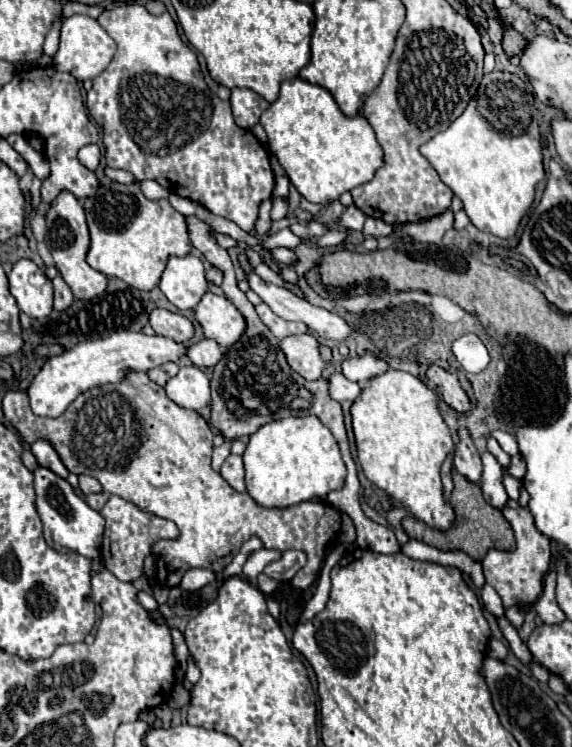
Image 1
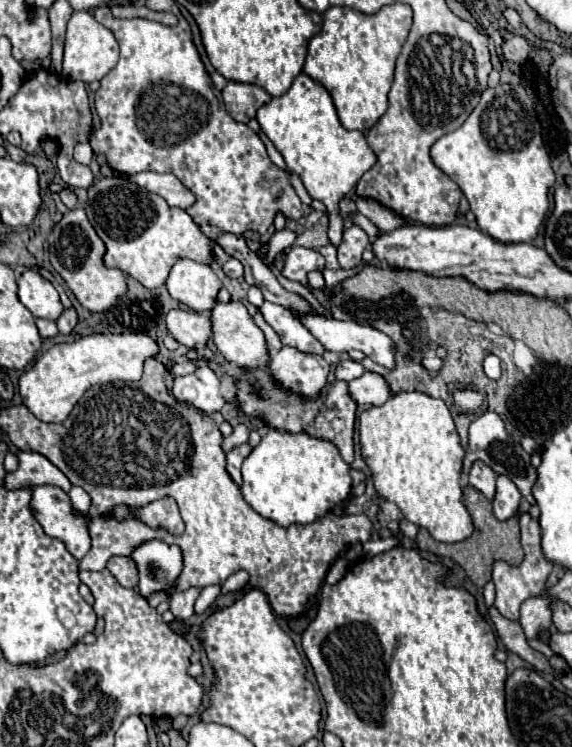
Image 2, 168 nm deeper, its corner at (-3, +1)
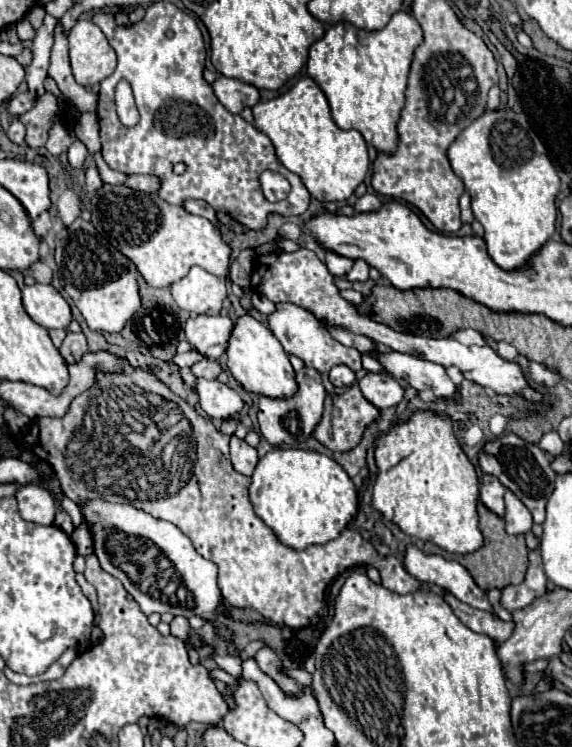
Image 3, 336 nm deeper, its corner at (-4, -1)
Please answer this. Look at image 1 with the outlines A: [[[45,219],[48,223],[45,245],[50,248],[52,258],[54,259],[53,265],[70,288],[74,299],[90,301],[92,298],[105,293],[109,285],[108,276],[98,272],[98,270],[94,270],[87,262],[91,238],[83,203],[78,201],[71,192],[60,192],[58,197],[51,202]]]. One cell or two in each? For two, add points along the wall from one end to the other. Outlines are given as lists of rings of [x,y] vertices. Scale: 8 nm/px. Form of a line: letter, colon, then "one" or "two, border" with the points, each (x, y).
A: one

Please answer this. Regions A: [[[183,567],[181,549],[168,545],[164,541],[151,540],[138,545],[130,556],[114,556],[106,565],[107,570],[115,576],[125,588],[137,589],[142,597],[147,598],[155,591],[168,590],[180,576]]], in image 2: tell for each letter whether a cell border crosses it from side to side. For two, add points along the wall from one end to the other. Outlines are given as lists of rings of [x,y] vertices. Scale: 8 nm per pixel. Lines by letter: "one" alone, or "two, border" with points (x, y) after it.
A: two, border (129, 556), (136, 565), (137, 588)

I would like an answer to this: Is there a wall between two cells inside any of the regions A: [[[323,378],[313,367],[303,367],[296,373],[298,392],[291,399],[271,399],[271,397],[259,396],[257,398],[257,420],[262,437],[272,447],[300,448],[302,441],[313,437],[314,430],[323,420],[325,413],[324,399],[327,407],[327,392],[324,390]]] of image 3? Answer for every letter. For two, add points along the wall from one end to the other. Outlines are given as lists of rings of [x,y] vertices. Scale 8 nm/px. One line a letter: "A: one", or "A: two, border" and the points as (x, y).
A: one

